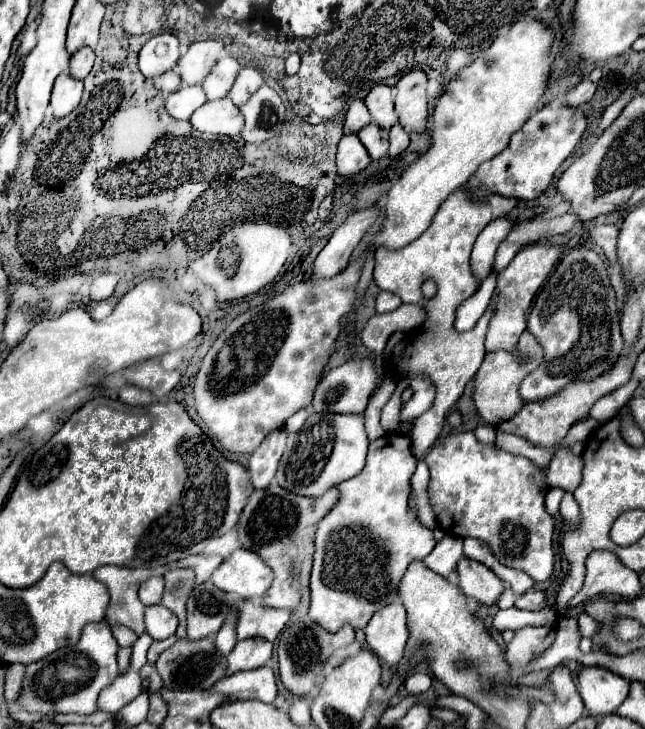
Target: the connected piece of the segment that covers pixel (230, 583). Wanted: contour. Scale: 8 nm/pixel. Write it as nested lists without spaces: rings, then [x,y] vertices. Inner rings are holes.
[[[238,548],[214,570],[212,582],[224,590],[242,596],[244,600],[262,598],[272,584],[272,570],[252,550]]]

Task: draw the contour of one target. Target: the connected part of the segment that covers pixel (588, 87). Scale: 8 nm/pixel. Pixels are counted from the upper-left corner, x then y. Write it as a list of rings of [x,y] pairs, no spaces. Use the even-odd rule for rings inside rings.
[[[584,78],[580,84],[576,84],[576,86],[572,86],[572,88],[568,90],[564,104],[570,106],[570,108],[578,108],[578,106],[586,104],[586,102],[592,98],[594,90],[596,90],[596,84],[590,82],[588,78]]]

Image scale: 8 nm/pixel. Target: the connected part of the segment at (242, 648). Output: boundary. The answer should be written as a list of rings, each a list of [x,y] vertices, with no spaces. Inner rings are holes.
[[[262,638],[240,640],[228,654],[228,676],[242,670],[254,670],[264,666],[272,656],[272,642]]]

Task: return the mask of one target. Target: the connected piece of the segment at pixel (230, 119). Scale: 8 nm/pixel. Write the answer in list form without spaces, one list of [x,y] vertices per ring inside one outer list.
[[[230,98],[204,104],[196,110],[190,122],[198,132],[210,132],[216,136],[236,136],[244,128],[244,116]]]

